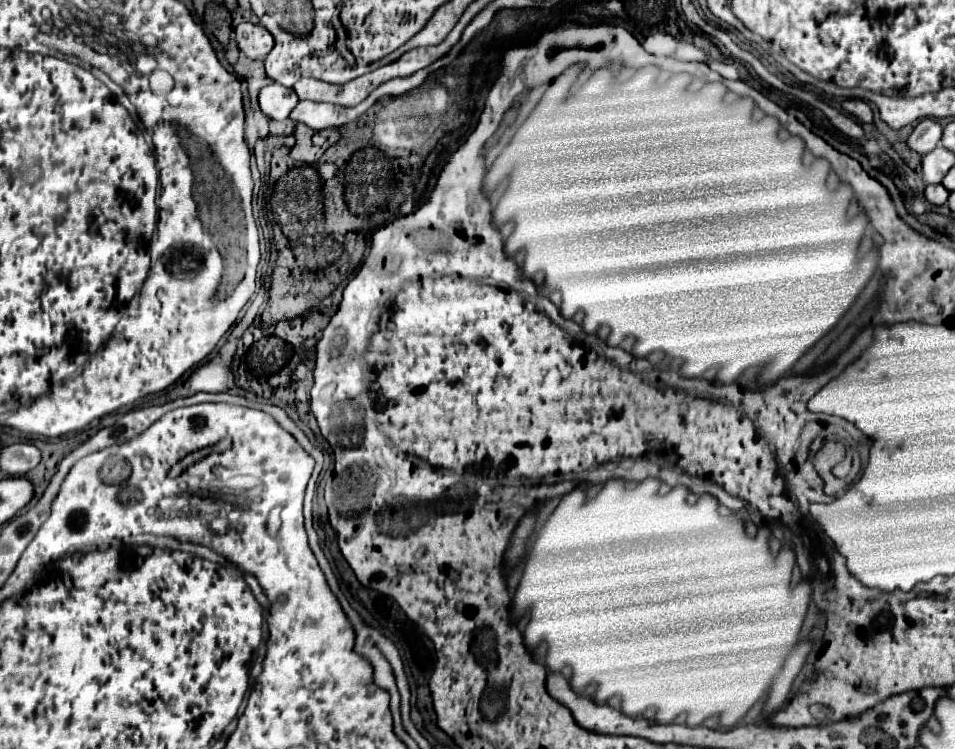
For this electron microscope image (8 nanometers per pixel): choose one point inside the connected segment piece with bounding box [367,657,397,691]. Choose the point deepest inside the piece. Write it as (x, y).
(384, 677)

